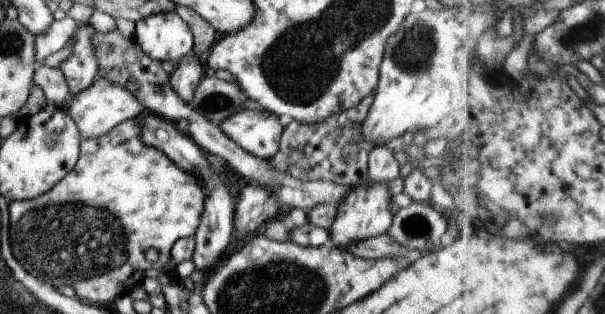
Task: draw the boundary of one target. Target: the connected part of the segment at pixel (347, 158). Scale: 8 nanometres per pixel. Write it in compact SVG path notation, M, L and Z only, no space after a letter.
M374 91L362 97L357 105L314 124L285 121L279 138L278 150L267 161L273 169L288 173L298 180L327 180L347 186L349 189L357 185L367 185L366 146L359 143L352 144L350 139L357 134L357 128L366 116L373 96Z

